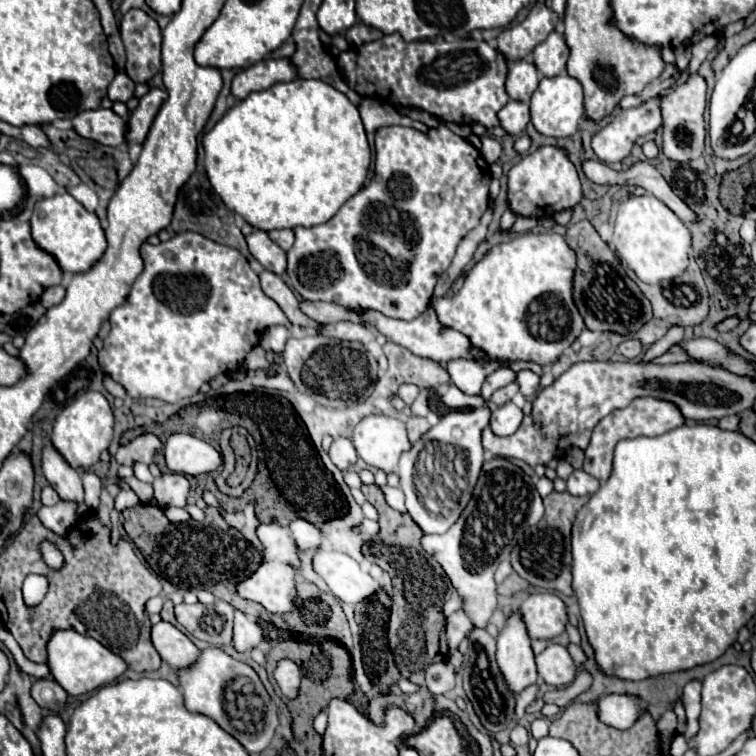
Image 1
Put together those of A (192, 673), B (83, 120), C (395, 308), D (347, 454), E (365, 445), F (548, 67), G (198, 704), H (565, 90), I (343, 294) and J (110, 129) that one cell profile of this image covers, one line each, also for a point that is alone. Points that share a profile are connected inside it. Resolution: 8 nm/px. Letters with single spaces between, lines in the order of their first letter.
A G
B J
C I
D
E
F
H

